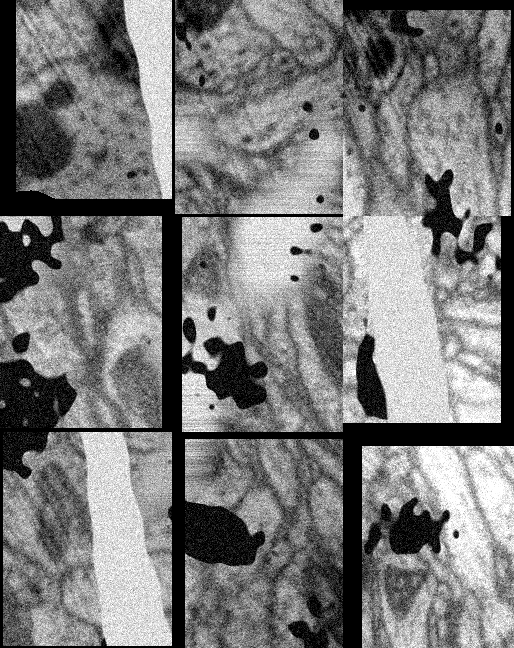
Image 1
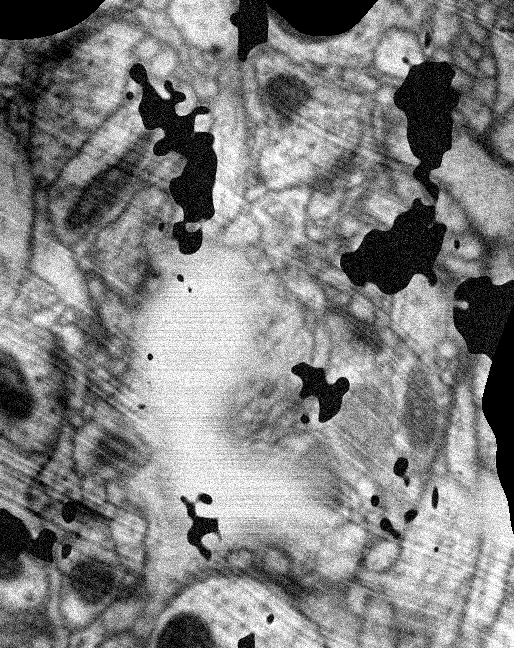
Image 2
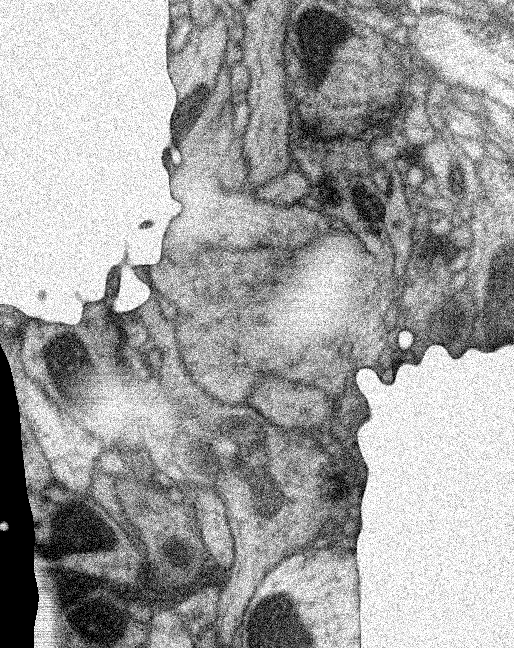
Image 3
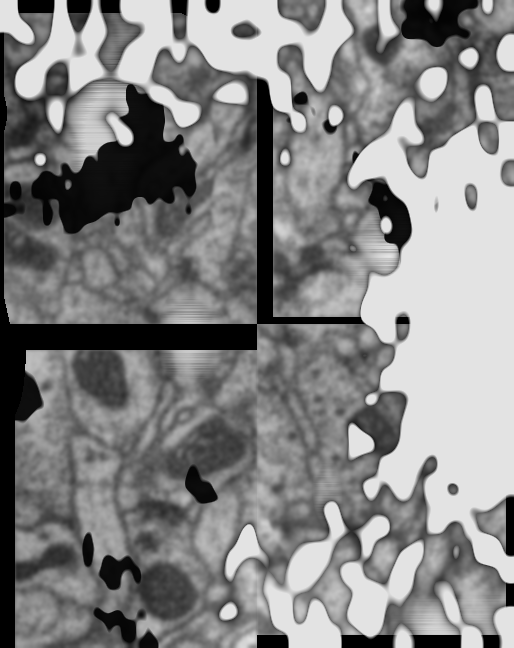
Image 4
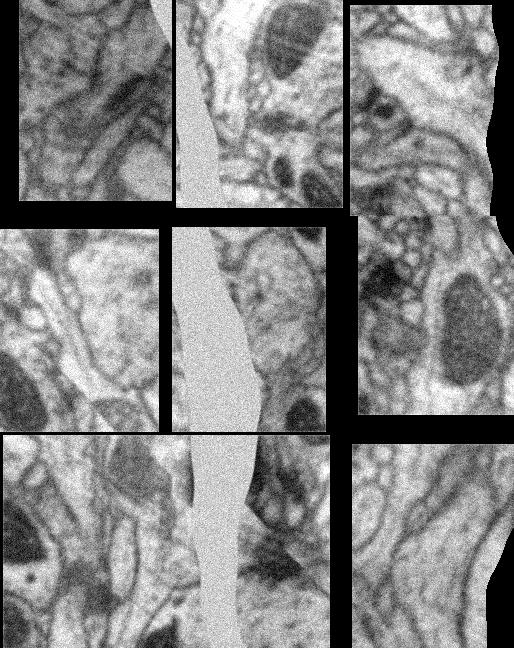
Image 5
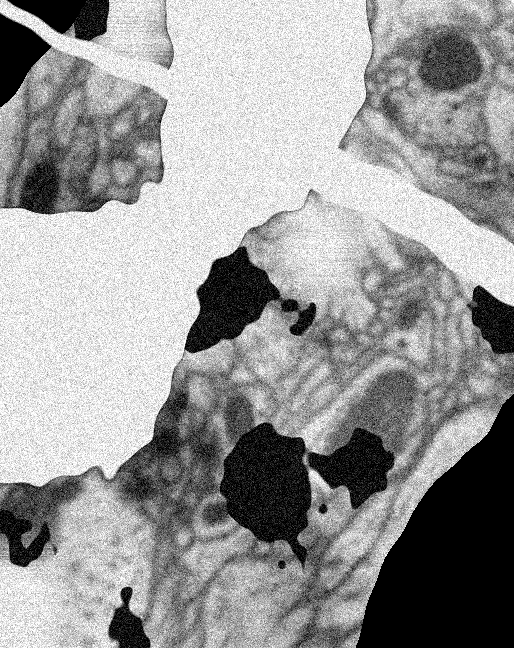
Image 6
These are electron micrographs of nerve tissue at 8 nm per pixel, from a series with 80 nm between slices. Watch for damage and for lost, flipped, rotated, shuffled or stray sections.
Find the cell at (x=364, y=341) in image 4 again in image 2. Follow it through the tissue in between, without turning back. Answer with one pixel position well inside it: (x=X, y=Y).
(x=281, y=213)

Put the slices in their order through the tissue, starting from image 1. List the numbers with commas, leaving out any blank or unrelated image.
1, 6, 5, 3, 2, 4

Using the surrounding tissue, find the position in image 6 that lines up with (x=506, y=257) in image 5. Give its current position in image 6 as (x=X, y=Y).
(x=456, y=377)

